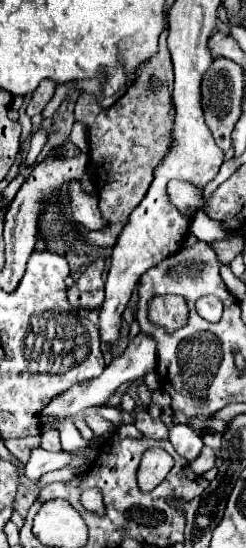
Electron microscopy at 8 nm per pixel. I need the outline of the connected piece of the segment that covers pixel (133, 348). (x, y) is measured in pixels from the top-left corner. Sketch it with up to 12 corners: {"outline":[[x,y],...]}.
{"outline":[[139,331],[123,355],[45,407],[59,417],[101,407],[125,381],[155,371],[155,341]]}

